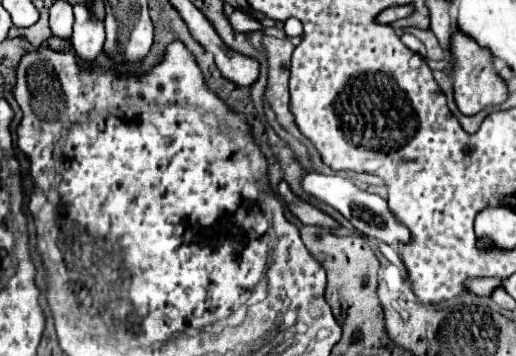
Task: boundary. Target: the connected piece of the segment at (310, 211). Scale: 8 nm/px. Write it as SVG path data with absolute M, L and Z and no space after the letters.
M281 181L281 183L279 183L279 195L283 197L285 205L291 209L291 213L293 213L301 223L307 223L307 225L323 225L323 227L327 227L327 229L337 229L337 227L339 227L339 223L337 223L333 217L329 217L327 213L323 213L323 211L317 209L315 205L299 199L299 197L291 191L291 187L289 187L287 181Z

